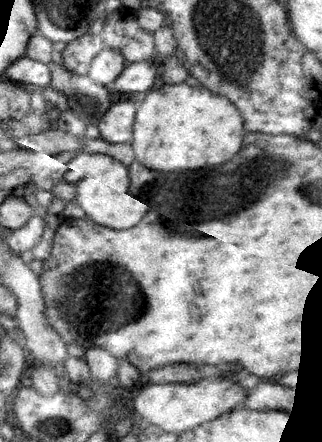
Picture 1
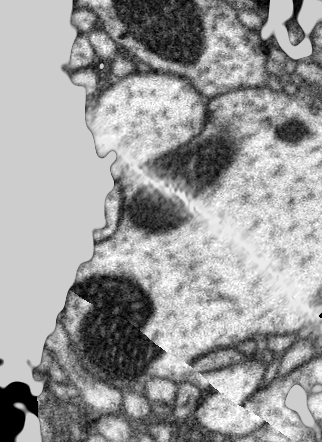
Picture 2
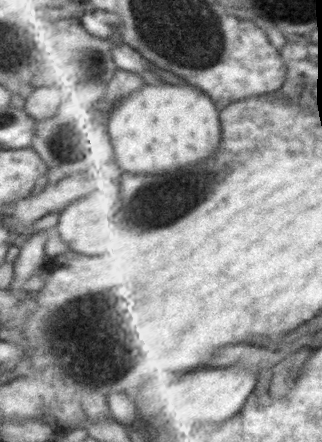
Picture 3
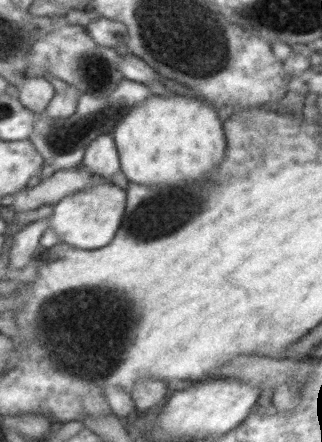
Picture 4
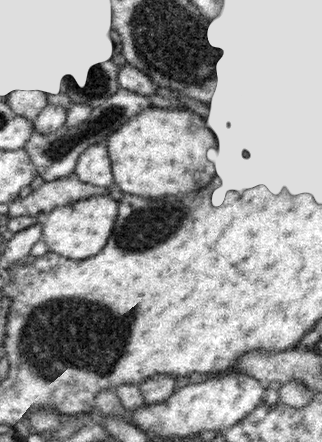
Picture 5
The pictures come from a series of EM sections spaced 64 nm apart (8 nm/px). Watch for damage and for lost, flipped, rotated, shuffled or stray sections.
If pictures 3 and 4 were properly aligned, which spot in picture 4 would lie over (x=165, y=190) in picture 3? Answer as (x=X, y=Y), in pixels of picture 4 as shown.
(x=169, y=199)

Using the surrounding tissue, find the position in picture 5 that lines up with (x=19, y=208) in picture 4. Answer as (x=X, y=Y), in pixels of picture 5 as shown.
(x=12, y=216)

